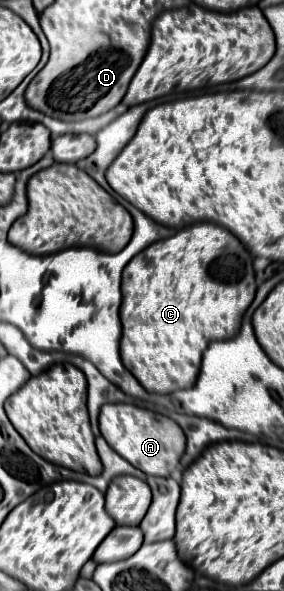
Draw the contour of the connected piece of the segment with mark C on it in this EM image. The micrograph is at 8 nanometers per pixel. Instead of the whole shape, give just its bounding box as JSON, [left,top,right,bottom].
[120,222,256,394]

